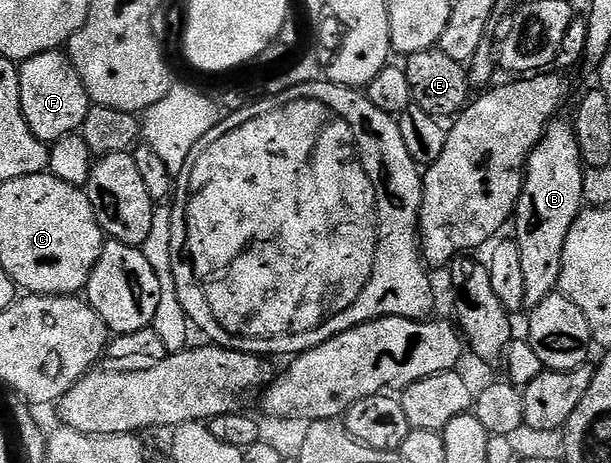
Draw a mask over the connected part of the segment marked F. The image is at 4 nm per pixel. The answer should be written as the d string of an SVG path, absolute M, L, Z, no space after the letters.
M54 51L22 61L19 68L23 115L34 135L40 141L52 143L63 135L78 132L83 119L87 119L91 102L83 87L83 79L79 79L79 71L75 71L73 60L64 52Z

